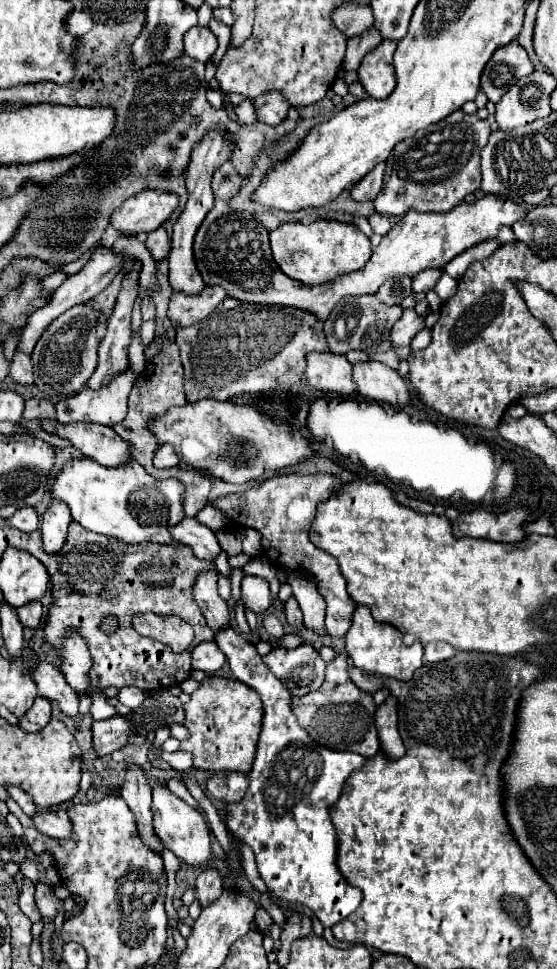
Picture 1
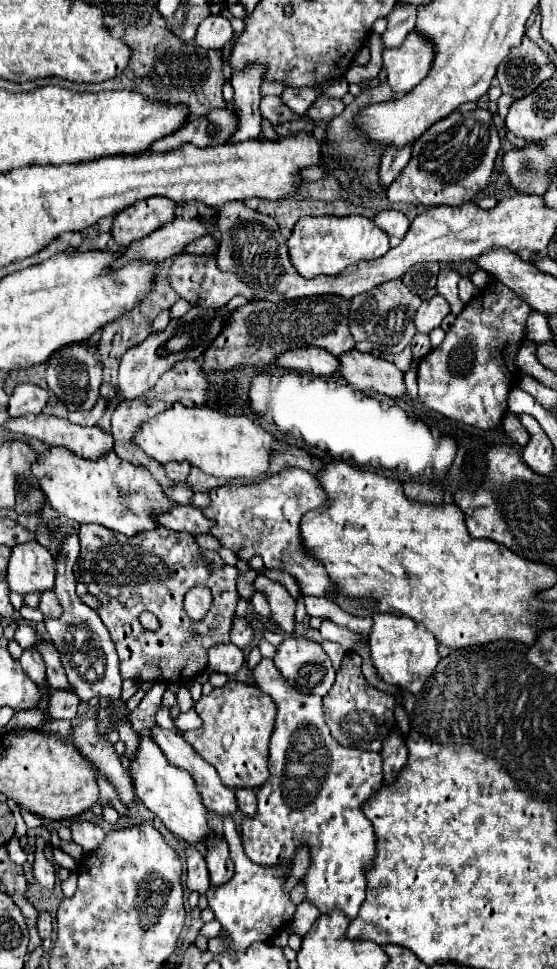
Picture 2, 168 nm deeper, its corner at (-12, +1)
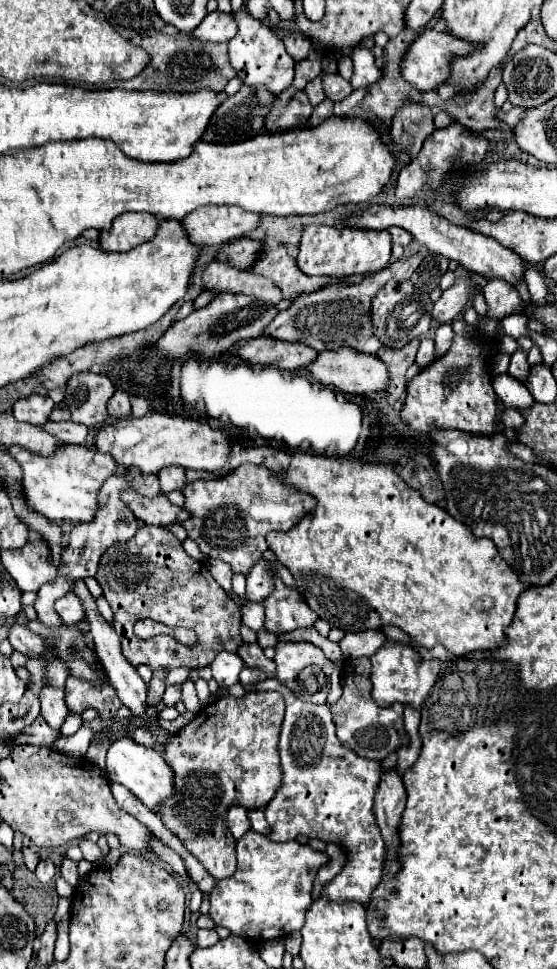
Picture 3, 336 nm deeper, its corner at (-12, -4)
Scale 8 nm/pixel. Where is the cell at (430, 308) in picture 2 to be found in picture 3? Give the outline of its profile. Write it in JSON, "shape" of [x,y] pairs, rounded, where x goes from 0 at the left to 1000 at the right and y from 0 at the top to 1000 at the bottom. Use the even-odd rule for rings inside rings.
{"shape":[[[851,284],[844,288],[822,288],[804,300],[794,302],[794,307],[776,317],[776,329],[786,333],[811,333],[837,317],[844,298],[855,300],[855,296],[873,294],[873,288],[862,284]]]}

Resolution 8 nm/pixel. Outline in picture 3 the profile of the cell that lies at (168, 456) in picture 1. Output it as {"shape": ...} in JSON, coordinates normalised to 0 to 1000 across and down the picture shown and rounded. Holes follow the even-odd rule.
{"shape":[[[294,482],[284,488],[291,509],[327,507],[334,501],[334,484],[330,482]]]}

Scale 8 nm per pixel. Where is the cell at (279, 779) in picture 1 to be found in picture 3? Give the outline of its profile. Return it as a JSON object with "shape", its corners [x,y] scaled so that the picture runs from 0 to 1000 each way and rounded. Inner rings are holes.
{"shape":[[[496,699],[474,701],[456,711],[460,713],[492,711],[492,713],[506,715],[506,719],[513,723],[513,740],[506,746],[506,756],[503,756],[503,767],[499,767],[506,810],[503,810],[499,818],[492,820],[492,825],[474,833],[474,841],[485,851],[485,860],[478,864],[485,868],[524,868],[535,862],[549,862],[549,864],[567,864],[585,870],[603,870],[603,872],[618,874],[621,893],[596,909],[589,909],[578,915],[575,924],[592,930],[607,930],[607,932],[632,930],[632,932],[657,934],[664,930],[668,920],[682,911],[682,903],[686,903],[686,895],[689,895],[689,878],[693,878],[689,866],[682,862],[682,853],[675,849],[675,841],[668,837],[671,820],[675,820],[679,806],[682,806],[682,787],[654,783],[654,781],[632,777],[632,773],[618,773],[610,769],[610,765],[603,763],[603,756],[600,756],[600,744],[592,740],[592,732],[585,725],[564,728],[564,725],[539,723],[521,711],[503,707],[503,703]]]}

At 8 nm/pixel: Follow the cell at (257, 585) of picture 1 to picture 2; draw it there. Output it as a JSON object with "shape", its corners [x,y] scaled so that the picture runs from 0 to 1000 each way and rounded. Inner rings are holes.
{"shape":[[[470,592],[460,596],[460,603],[456,603],[467,611],[474,611],[481,623],[485,623],[485,634],[488,634],[488,640],[513,652],[513,654],[524,654],[528,652],[528,632],[531,632],[531,619],[517,613],[517,609],[499,603],[499,601],[488,601],[481,596],[474,596]]]}

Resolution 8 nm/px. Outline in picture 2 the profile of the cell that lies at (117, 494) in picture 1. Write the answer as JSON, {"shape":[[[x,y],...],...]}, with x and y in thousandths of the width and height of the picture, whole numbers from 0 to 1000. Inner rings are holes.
{"shape":[[[93,460],[75,466],[57,479],[57,491],[68,495],[90,522],[115,535],[144,541],[183,541],[215,551],[241,553],[244,549],[276,547],[284,541],[273,530],[302,528],[316,518],[302,516],[287,499],[259,481],[241,481],[208,471],[205,464],[172,475],[151,475],[122,466],[118,462]]]}

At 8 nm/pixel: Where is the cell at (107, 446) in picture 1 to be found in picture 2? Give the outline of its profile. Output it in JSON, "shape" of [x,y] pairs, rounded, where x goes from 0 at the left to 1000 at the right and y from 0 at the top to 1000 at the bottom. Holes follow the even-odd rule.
{"shape":[[[50,427],[50,429],[39,429],[39,431],[18,431],[11,438],[7,438],[18,446],[32,446],[32,448],[47,448],[54,452],[68,452],[90,460],[111,460],[126,466],[133,466],[136,471],[144,473],[176,473],[180,469],[201,464],[201,448],[187,446],[183,442],[176,440],[136,440],[115,431],[101,431],[101,429],[83,429],[83,427]]]}

